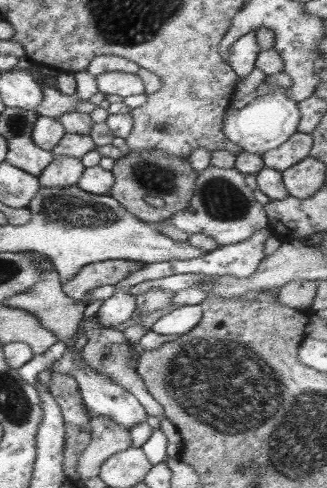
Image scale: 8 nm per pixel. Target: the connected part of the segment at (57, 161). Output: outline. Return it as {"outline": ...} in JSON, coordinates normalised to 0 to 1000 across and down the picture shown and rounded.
{"outline":[[[162,318],[156,334],[125,350],[116,369],[128,383],[217,383],[260,350],[251,328],[208,318]]]}

